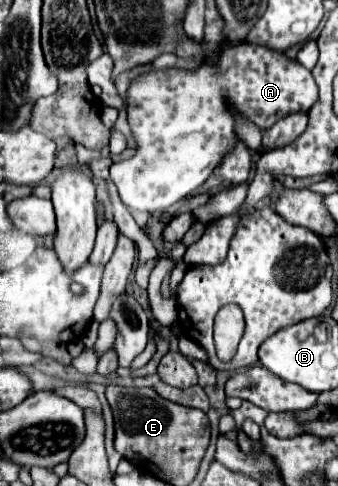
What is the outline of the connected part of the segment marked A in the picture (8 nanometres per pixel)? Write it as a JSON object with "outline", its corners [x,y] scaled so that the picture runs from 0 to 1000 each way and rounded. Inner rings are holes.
{"outline":[[[716,88],[663,105],[639,134],[598,134],[580,146],[485,142],[450,146],[402,163],[379,183],[379,253],[408,290],[408,311],[391,327],[331,335],[325,368],[349,385],[355,409],[396,434],[479,438],[503,422],[527,418],[568,393],[580,393],[627,356],[627,348],[657,331],[657,323],[692,302],[704,278],[692,270],[692,245],[675,224],[675,208],[734,237],[775,270],[805,261],[822,245],[870,228],[911,228],[941,204],[941,179],[923,150],[882,126],[852,121],[793,97],[751,97]]]}

